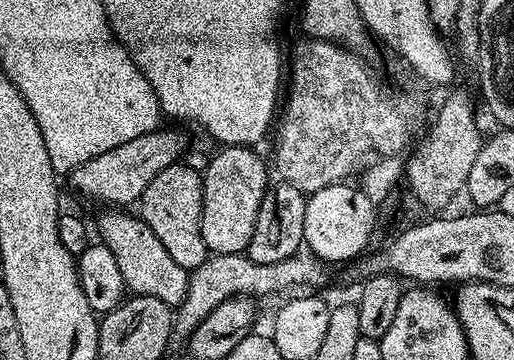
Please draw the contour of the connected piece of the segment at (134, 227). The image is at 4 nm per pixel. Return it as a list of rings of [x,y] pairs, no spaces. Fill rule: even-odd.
[[[103,210],[99,216],[99,236],[98,239],[107,245],[108,250],[117,258],[117,267],[121,269],[121,278],[123,279],[124,289],[128,293],[137,296],[148,296],[149,298],[161,298],[161,302],[178,306],[185,298],[187,293],[188,269],[177,266],[173,262],[169,250],[165,250],[165,245],[157,239],[157,234],[149,230],[149,226],[144,222],[143,217],[138,214],[132,214],[127,210]]]

